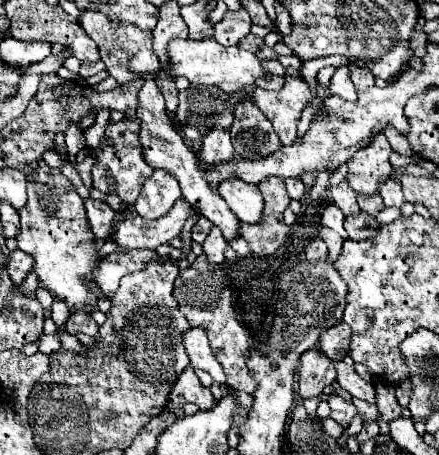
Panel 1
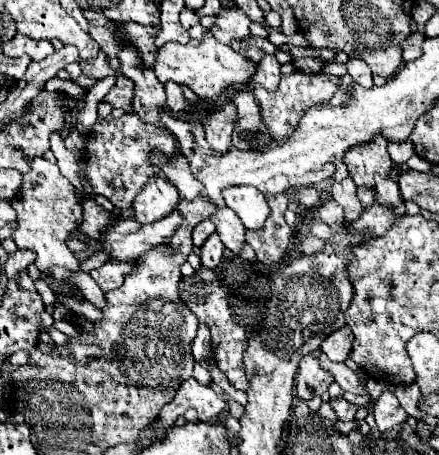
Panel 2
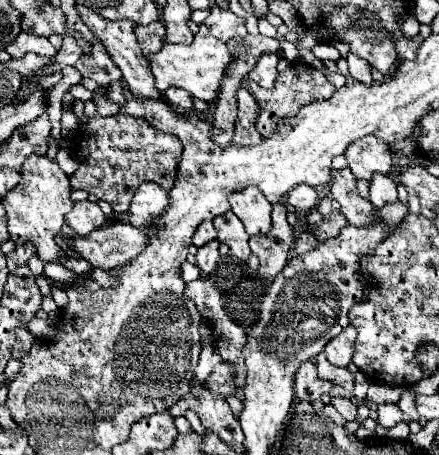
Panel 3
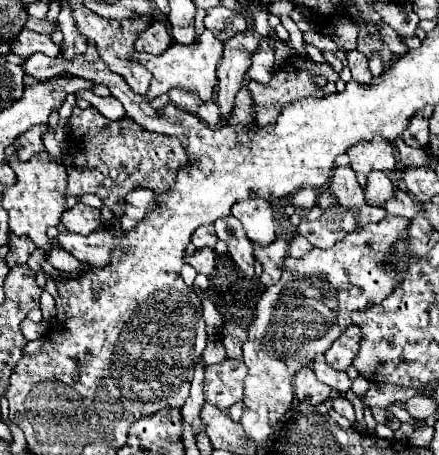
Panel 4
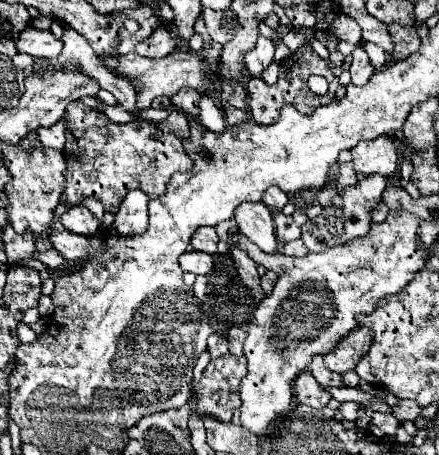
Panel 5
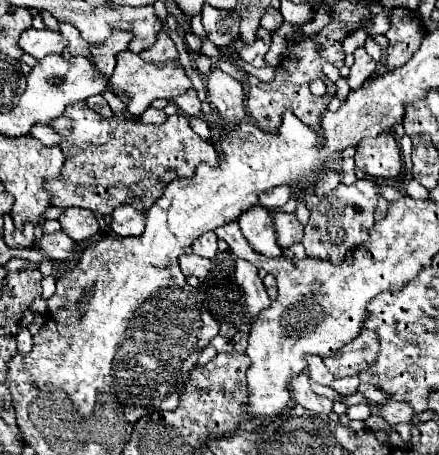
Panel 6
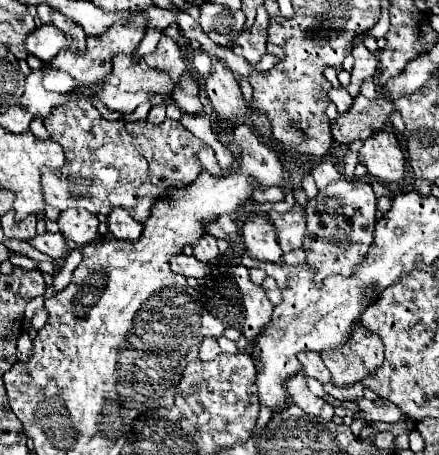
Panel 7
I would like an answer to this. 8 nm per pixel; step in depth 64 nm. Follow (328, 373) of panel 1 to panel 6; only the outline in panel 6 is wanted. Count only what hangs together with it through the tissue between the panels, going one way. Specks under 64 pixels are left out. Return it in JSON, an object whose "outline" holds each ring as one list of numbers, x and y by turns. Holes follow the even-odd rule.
{"outline":[[302,372,298,374,296,378,290,380,290,394,292,398,302,404,306,410,310,412,316,412,316,414,330,414,332,412,332,400,328,398,322,398,322,396,316,396,312,390,310,390,310,384,308,384,308,376]]}

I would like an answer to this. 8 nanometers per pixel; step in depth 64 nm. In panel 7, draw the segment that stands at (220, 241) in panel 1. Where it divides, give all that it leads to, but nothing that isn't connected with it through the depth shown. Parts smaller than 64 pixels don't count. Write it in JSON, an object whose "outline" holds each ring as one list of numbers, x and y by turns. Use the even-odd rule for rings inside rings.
{"outline":[[176,254,172,260,170,260,170,268,172,272,180,274,180,276,186,276,186,278,204,278,208,266,198,262,194,256,186,256,186,254]]}

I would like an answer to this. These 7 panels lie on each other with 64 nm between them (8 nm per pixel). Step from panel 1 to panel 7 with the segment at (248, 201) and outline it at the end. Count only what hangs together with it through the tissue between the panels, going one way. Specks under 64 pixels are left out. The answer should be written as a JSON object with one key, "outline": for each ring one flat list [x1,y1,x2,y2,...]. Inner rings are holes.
{"outline":[[262,214,248,216,242,224,242,238,250,258,260,262,282,262,282,250,270,220]]}

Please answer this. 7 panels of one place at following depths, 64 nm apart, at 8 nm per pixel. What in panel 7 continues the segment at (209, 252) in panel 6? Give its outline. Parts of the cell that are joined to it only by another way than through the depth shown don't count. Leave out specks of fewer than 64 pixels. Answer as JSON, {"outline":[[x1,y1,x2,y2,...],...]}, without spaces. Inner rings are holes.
{"outline":[[204,234,196,244,192,244,192,248,194,248,194,256,200,262,210,262,220,254,220,250,216,246,216,238,210,234]]}

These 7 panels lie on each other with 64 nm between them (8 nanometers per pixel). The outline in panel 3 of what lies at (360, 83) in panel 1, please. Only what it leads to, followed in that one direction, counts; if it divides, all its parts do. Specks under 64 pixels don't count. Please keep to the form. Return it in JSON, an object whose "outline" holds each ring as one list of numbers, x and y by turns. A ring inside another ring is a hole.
{"outline":[[352,52,348,54,348,66,350,66,350,74,354,80,362,82,362,84,372,84,372,74,370,74,370,64,360,58,360,56,354,56]]}

